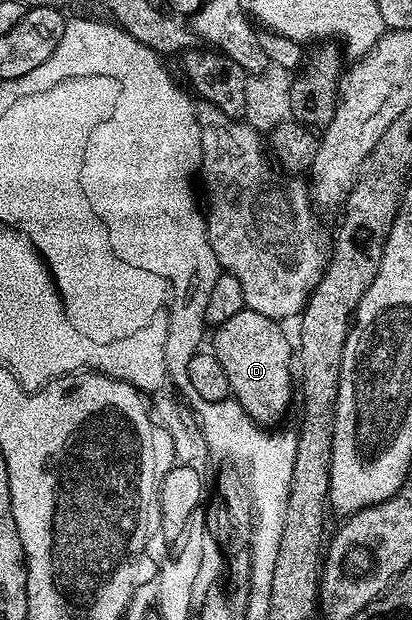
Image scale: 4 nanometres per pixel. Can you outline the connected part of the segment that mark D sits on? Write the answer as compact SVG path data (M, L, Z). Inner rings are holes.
M243 309L212 331L212 354L220 365L224 365L230 394L242 406L247 417L259 425L279 424L276 422L285 417L290 398L296 395L296 379L290 376L292 339L282 332L282 327L279 320L264 317L264 313Z

